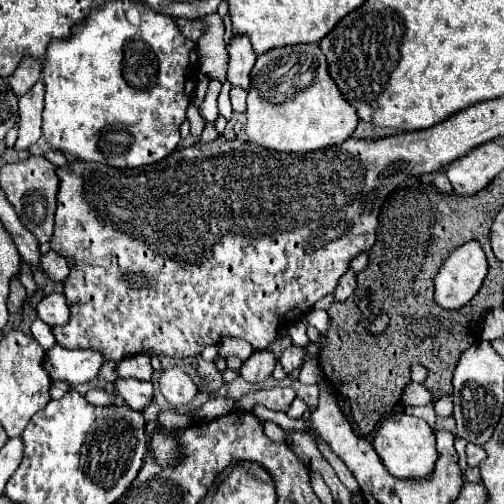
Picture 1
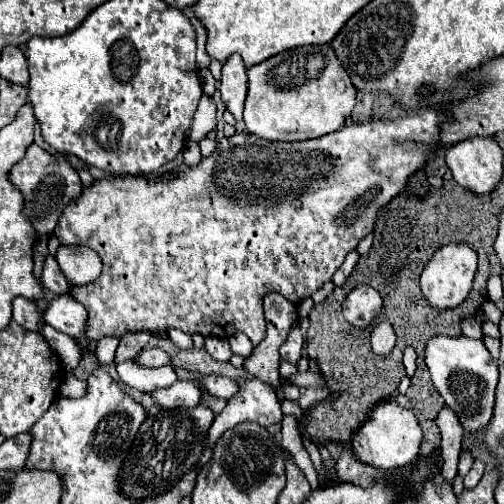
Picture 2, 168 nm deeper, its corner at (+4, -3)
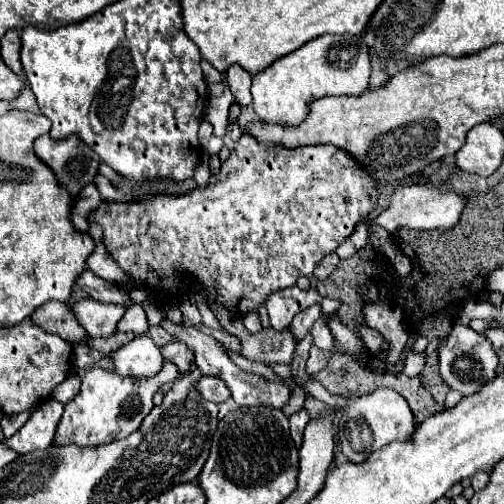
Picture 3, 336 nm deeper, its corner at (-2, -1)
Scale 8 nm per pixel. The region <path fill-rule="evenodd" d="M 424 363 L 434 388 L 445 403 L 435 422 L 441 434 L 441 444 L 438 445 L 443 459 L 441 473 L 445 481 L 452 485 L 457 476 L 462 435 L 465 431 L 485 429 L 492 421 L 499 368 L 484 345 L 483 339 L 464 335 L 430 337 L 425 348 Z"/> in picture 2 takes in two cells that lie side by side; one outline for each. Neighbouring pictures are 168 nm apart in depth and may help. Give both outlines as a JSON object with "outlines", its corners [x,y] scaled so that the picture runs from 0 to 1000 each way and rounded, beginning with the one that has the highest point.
{"outlines":[[[[921,665],[853,669],[843,690],[841,720],[869,784],[877,786],[883,806],[913,827],[921,855],[962,851],[978,829],[990,730],[958,673]]],[[[881,804],[869,827],[863,829],[863,837],[875,861],[875,881],[869,883],[879,911],[879,921],[873,925],[875,938],[883,946],[883,954],[897,962],[907,944],[915,873],[923,855],[913,827],[891,806]]]]}

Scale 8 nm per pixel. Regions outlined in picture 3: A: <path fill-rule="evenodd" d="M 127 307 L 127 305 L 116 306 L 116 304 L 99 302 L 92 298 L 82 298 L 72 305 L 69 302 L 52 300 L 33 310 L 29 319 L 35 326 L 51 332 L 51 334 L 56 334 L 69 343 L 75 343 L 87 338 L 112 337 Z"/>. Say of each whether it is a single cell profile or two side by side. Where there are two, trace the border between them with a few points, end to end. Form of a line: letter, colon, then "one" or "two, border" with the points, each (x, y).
A: two, border (70, 305), (70, 311), (83, 328), (87, 337)

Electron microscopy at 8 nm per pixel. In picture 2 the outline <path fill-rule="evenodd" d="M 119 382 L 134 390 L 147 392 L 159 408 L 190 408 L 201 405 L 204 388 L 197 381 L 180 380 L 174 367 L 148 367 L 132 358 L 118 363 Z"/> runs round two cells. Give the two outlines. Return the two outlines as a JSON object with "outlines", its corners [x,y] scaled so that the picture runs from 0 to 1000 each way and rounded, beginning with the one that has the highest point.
{"outlines":[[[[266,710],[234,720],[230,736],[238,760],[278,778],[302,780],[319,770],[333,770],[353,756],[353,744],[347,744],[345,728],[339,724],[294,728],[276,722]]],[[[353,752],[333,770],[304,776],[296,786],[315,810],[377,810],[399,804],[405,780],[391,756]]]]}

